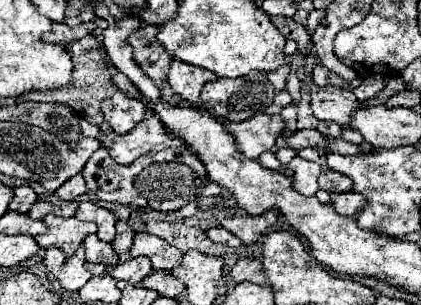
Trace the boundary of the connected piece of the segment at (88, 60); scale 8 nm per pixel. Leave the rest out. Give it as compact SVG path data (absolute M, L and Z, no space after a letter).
M86 35L86 37L78 39L78 41L68 43L66 51L70 53L72 63L74 63L74 73L72 73L72 85L70 85L70 89L62 89L62 93L28 93L28 95L22 95L20 101L30 99L30 101L44 101L44 103L62 103L62 105L72 107L88 123L100 125L104 121L100 105L102 105L102 101L110 93L116 93L116 85L110 81L110 73L106 69L106 65L108 65L106 57L108 55L104 53L100 39L96 39L94 35Z

